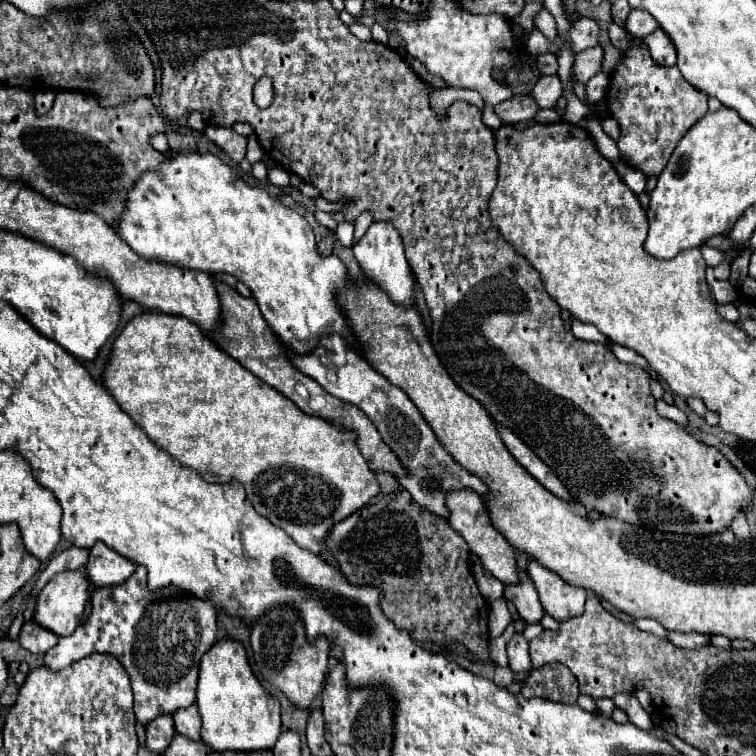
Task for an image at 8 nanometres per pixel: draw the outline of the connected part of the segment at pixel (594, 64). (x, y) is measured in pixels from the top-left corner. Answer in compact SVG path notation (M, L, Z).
M594 46L588 48L580 54L576 54L574 64L572 64L572 74L570 74L570 82L574 84L574 80L586 84L602 66L602 48Z

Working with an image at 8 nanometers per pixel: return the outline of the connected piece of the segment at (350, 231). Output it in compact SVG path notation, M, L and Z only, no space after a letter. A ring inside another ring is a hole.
M342 222L336 228L336 238L340 240L342 246L352 246L354 244L354 224L350 222Z

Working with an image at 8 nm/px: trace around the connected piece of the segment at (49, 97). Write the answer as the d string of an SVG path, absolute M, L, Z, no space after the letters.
M40 92L40 94L36 94L34 96L34 106L36 106L36 114L38 116L42 116L42 114L46 114L50 108L52 108L52 104L54 104L54 92Z

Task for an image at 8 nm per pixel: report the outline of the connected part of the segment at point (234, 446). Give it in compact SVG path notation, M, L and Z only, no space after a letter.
M144 312L144 314L136 316L134 320L130 320L128 326L120 332L120 336L114 342L114 350L112 350L110 362L106 366L102 384L108 388L108 392L114 396L114 400L120 404L120 408L124 412L128 412L128 416L136 424L140 424L140 428L148 434L148 438L152 442L156 442L172 458L176 458L176 460L180 460L180 464L196 470L204 480L208 480L212 484L230 484L234 480L240 482L246 490L246 498L252 502L252 506L264 518L268 518L272 524L280 526L300 548L306 548L314 554L320 554L320 538L324 538L324 534L336 522L340 522L340 520L348 518L352 512L360 510L364 504L368 504L380 492L380 484L376 480L376 474L370 470L368 462L362 458L362 454L356 446L356 432L354 430L346 430L346 428L336 426L332 422L326 422L318 416L304 414L292 400L282 396L278 390L274 390L272 386L268 386L260 378L252 376L240 362L236 362L232 356L228 356L224 350L220 350L208 336L204 336L200 332L200 328L196 324L192 324L184 316L172 316L172 314L162 314L162 312Z

